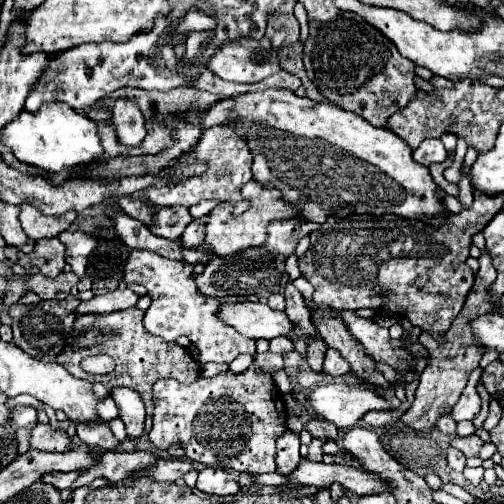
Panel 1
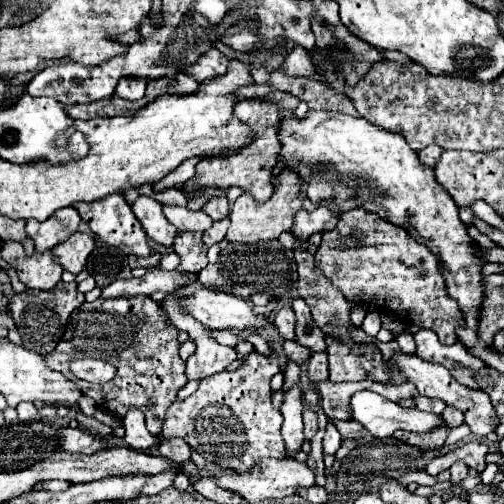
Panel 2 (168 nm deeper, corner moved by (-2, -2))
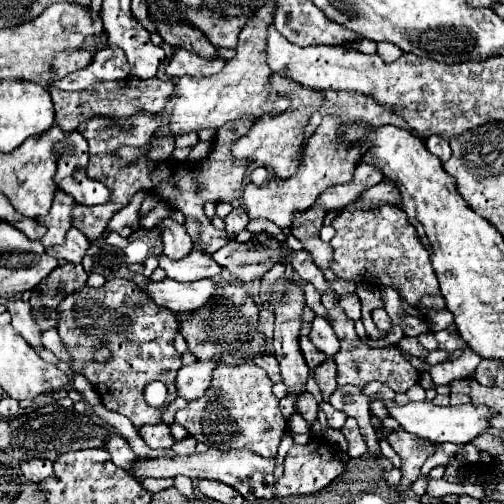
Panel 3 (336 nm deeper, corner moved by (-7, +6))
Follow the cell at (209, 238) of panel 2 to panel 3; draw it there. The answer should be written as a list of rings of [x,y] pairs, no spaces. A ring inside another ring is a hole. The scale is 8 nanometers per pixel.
[[[243,208],[233,210],[233,212],[227,214],[223,220],[225,220],[225,232],[227,232],[229,240],[235,238],[235,236],[237,236],[245,226],[247,226],[247,222],[249,222],[249,218],[247,218],[247,214],[245,214]]]

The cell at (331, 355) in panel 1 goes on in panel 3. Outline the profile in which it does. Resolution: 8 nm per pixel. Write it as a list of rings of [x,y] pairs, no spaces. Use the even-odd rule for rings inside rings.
[[[325,294],[323,296],[323,306],[327,312],[327,320],[331,322],[341,348],[339,352],[333,356],[335,364],[337,364],[337,384],[355,384],[359,388],[363,388],[367,382],[371,380],[379,380],[385,382],[391,390],[395,392],[407,392],[413,384],[419,382],[419,372],[401,356],[401,352],[397,348],[369,348],[355,332],[355,322],[351,318],[347,318],[347,314],[343,312],[343,308],[339,306],[339,300],[335,294]]]

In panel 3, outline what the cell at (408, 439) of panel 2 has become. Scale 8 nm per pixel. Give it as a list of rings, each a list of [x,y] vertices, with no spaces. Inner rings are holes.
[[[401,428],[393,430],[387,440],[393,450],[403,458],[403,480],[399,484],[399,492],[405,492],[417,480],[423,462],[435,454],[437,444],[431,444],[431,440],[423,440],[421,436],[411,436],[411,432],[405,432]]]

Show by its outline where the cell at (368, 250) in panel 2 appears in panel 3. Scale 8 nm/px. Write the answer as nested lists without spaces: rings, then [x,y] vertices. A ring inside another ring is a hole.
[[[379,204],[375,208],[343,210],[331,226],[335,228],[335,236],[329,242],[335,250],[331,270],[341,280],[393,288],[409,306],[417,306],[417,302],[427,294],[439,294],[439,282],[429,262],[429,250],[421,244],[415,228],[397,206]]]

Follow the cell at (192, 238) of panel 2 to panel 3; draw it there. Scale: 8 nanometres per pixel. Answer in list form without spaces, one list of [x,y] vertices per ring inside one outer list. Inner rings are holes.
[[[137,112],[135,116],[131,118],[123,118],[121,122],[125,124],[131,124],[133,130],[131,132],[123,132],[119,128],[109,128],[109,122],[103,118],[103,116],[95,116],[95,118],[89,118],[85,120],[83,124],[77,126],[77,130],[85,136],[85,140],[89,142],[89,154],[91,154],[91,160],[89,160],[89,166],[87,166],[87,176],[103,182],[109,190],[111,190],[111,200],[103,206],[75,206],[73,208],[73,226],[79,228],[91,242],[97,240],[101,236],[101,232],[105,230],[107,222],[111,220],[111,216],[121,210],[123,206],[129,204],[129,200],[133,198],[135,192],[139,190],[151,190],[155,192],[157,196],[161,196],[165,202],[171,202],[171,208],[183,212],[185,220],[197,220],[201,224],[201,234],[197,236],[197,240],[193,240],[193,248],[201,248],[203,252],[207,254],[213,254],[217,252],[229,238],[227,234],[223,234],[221,230],[217,230],[205,216],[203,212],[203,204],[207,200],[213,200],[213,202],[225,202],[232,203],[233,200],[239,199],[243,192],[243,180],[245,180],[245,172],[249,168],[249,162],[245,160],[235,160],[231,158],[229,154],[229,148],[231,144],[249,132],[249,128],[253,126],[255,120],[249,120],[249,118],[241,118],[241,120],[235,120],[231,124],[225,124],[219,132],[217,132],[217,138],[213,142],[213,150],[211,154],[201,160],[201,162],[177,162],[173,158],[169,160],[163,160],[163,162],[149,162],[147,158],[139,158],[137,164],[125,164],[123,160],[115,158],[113,152],[121,146],[143,146],[147,144],[147,140],[153,136],[153,132],[157,130],[157,118],[153,118],[151,114],[147,112]],[[197,186],[205,186],[203,192],[197,192]]]

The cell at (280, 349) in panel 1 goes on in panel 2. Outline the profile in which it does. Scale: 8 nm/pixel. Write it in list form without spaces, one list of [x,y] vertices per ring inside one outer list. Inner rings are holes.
[[[284,342],[284,352],[286,352],[286,356],[288,356],[288,360],[292,360],[292,362],[296,362],[298,366],[302,366],[302,364],[306,364],[308,362],[308,358],[310,358],[310,350],[308,348],[304,348],[304,346],[300,346],[298,342]]]

